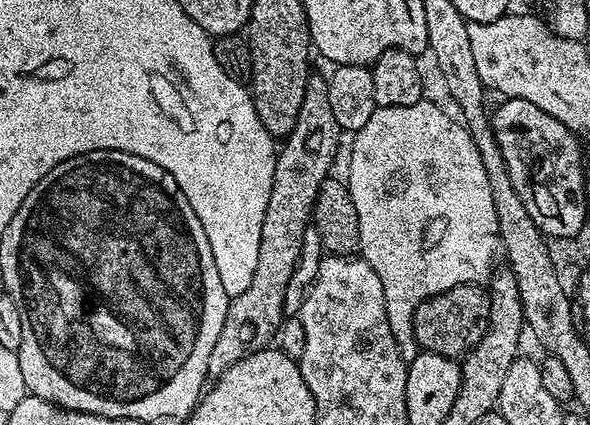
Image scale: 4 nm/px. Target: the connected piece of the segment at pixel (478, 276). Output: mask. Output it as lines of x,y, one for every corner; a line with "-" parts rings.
428,101
406,107
378,107
375,113
371,113
371,121
367,121
367,125
363,125
363,129
359,129
352,136
353,148
349,151
347,184
358,217
359,255
371,265
371,269
375,269
375,273
379,273
379,281
383,281
387,325
391,325
391,337
395,337
399,357
403,357
406,365
415,361
415,357
419,354
417,339
413,336
413,318
417,306
424,299
430,299
447,289
464,283
484,284
494,274
493,258
496,257
497,251
499,255
502,250
499,217
495,213
495,197
491,193
491,181
487,179
487,169
483,169
483,157
471,137
469,128
464,122
454,119
443,108
436,107
435,104
428,103

